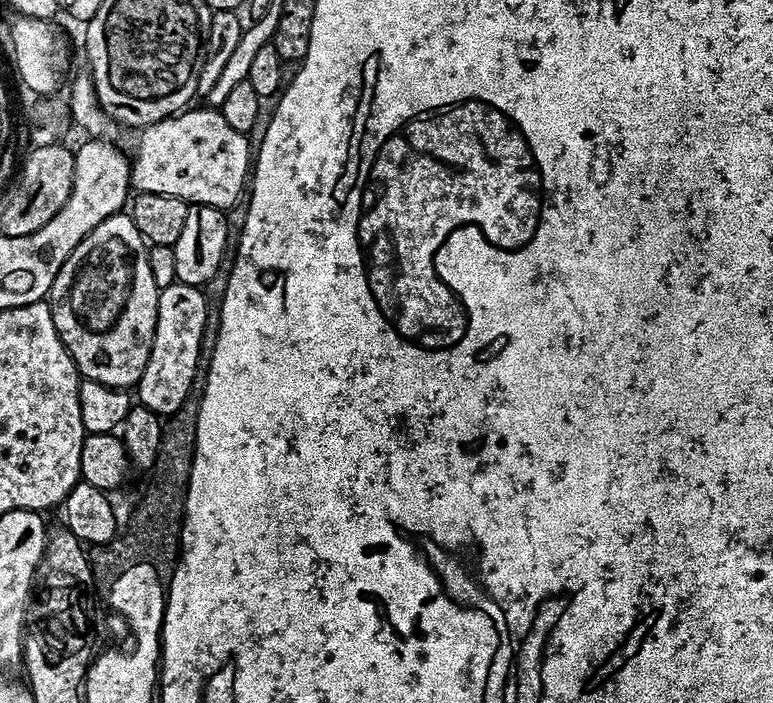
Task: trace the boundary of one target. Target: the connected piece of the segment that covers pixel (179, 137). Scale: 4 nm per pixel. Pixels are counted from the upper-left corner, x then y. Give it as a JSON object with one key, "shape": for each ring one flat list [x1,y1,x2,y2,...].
{"shape":[[189,107,175,116,167,116,157,124,149,124,139,133,140,145,136,148,136,157,131,157,132,186,137,193,166,194,174,198,182,198,189,205,205,204,226,210,235,200,241,199,243,190,250,180,250,165,254,160,254,152,248,149,249,137,243,132,234,130,226,118,215,107]]}

